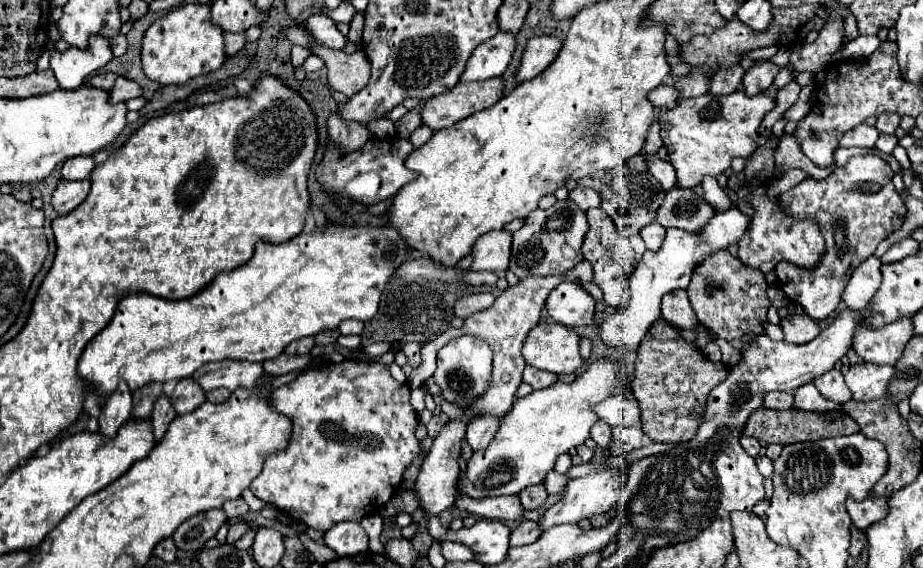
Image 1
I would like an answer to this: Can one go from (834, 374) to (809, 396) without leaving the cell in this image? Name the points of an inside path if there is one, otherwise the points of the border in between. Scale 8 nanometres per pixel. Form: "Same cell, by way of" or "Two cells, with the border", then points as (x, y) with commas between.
Two cells, with the border (813, 382), (823, 397), (842, 406)

